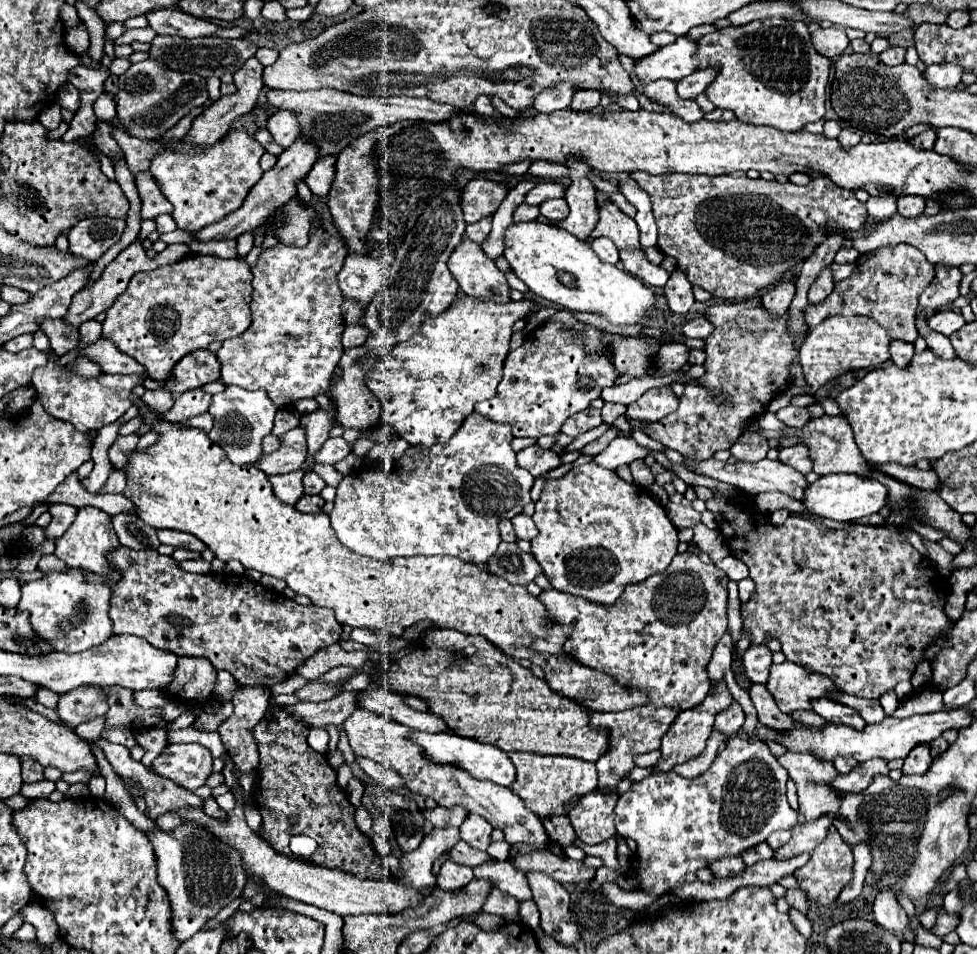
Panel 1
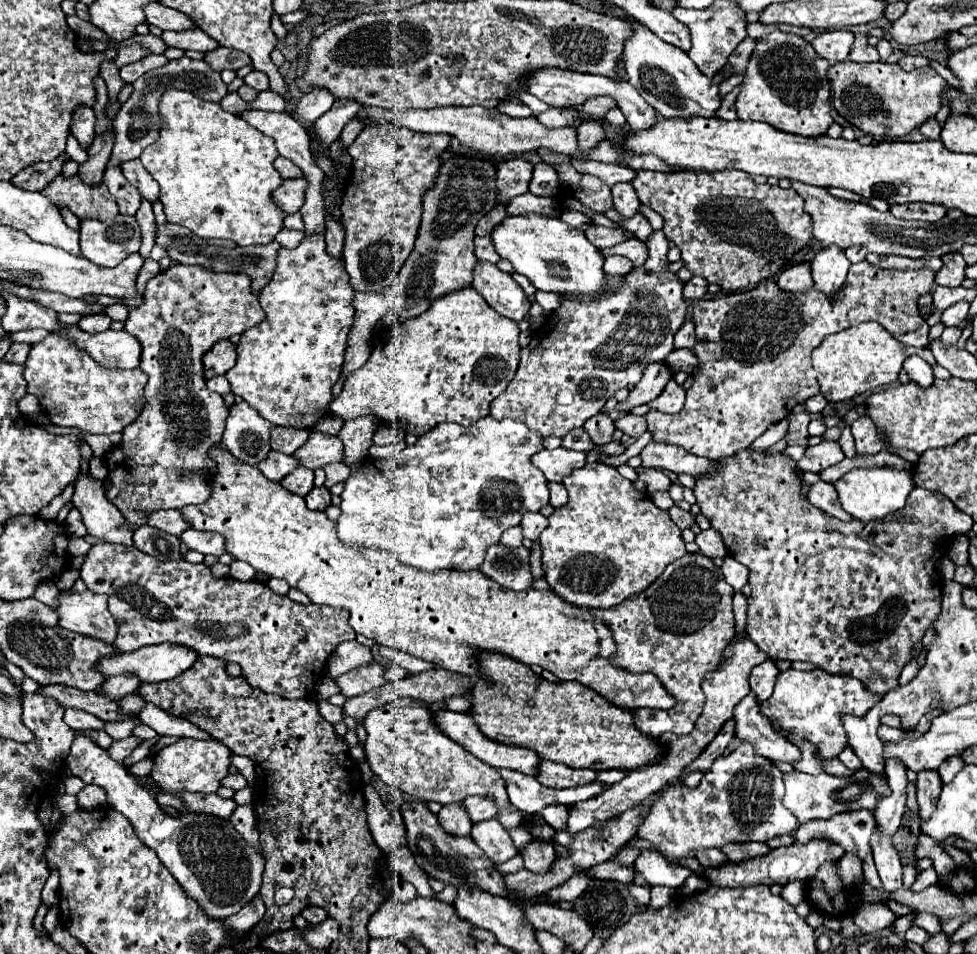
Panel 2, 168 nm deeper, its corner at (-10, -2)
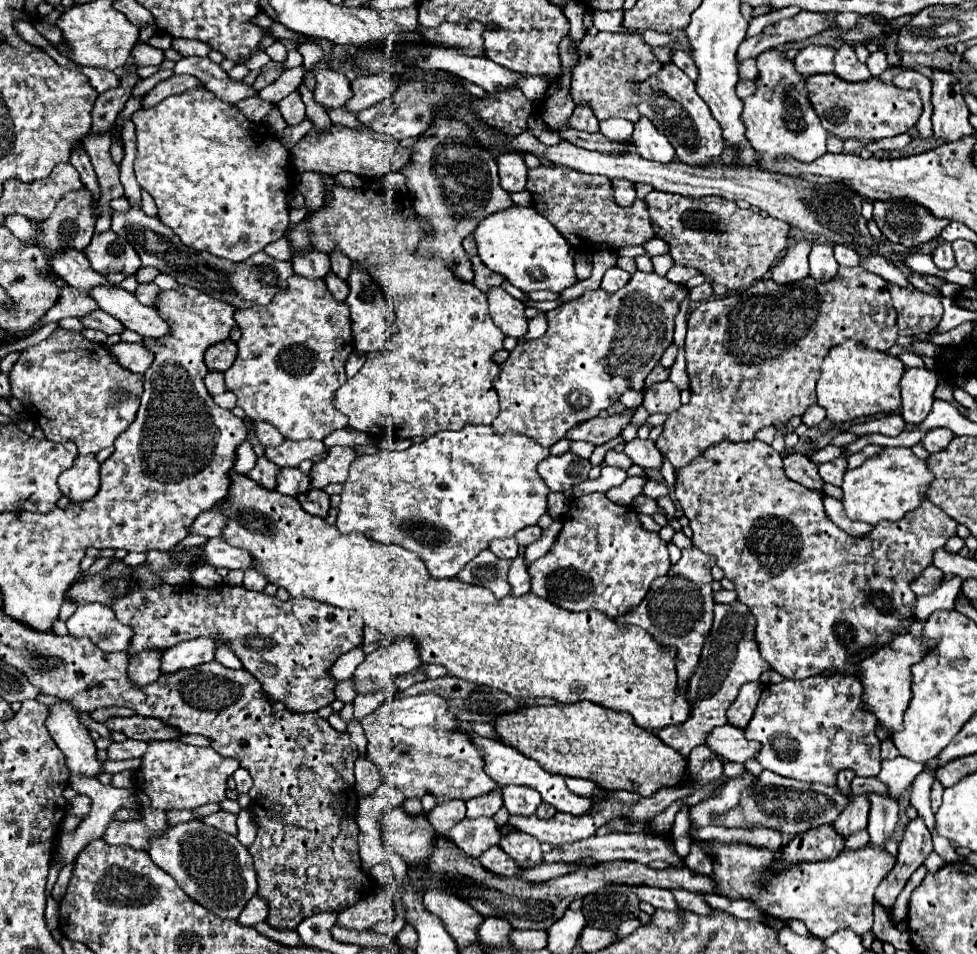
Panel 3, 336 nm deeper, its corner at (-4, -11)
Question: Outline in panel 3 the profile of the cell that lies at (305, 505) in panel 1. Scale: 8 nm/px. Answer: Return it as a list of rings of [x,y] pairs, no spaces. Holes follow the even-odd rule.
[[[310,488],[306,494],[300,494],[298,502],[308,514],[314,514],[320,518],[324,518],[330,508],[330,496],[324,490],[316,490],[316,488]]]

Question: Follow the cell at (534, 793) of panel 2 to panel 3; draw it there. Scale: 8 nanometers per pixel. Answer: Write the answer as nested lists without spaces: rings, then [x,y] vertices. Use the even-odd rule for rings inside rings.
[[[524,786],[502,788],[502,796],[504,796],[504,806],[512,816],[532,816],[536,808],[542,804],[540,792]]]

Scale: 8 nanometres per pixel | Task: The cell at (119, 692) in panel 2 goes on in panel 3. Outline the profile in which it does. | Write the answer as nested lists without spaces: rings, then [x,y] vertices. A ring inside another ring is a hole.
[[[144,650],[138,656],[130,658],[128,664],[128,680],[138,688],[144,688],[144,684],[152,684],[160,676],[160,654],[154,650]]]

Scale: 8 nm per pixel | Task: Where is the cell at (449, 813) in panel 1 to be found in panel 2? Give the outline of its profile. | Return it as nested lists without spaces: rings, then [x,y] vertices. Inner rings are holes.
[[[470,795],[464,803],[466,803],[466,809],[468,809],[468,815],[470,815],[472,823],[480,823],[480,821],[492,819],[498,813],[498,805],[490,797]]]

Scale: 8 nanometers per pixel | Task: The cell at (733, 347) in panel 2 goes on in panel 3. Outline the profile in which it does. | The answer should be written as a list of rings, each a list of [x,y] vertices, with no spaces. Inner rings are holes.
[[[840,268],[836,278],[822,284],[814,278],[798,280],[796,284],[774,284],[760,280],[742,294],[702,302],[688,316],[686,362],[690,376],[690,402],[672,412],[662,428],[656,448],[672,462],[674,468],[688,466],[700,452],[720,444],[722,440],[748,442],[766,426],[786,424],[792,416],[802,416],[816,404],[816,376],[826,352],[848,338],[862,342],[872,350],[886,352],[898,340],[896,310],[888,294],[888,282],[858,268]]]

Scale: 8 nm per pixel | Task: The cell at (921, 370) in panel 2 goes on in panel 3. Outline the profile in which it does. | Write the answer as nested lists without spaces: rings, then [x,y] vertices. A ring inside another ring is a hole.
[[[908,368],[900,380],[902,386],[902,418],[918,424],[926,418],[934,402],[936,372],[928,368]]]

